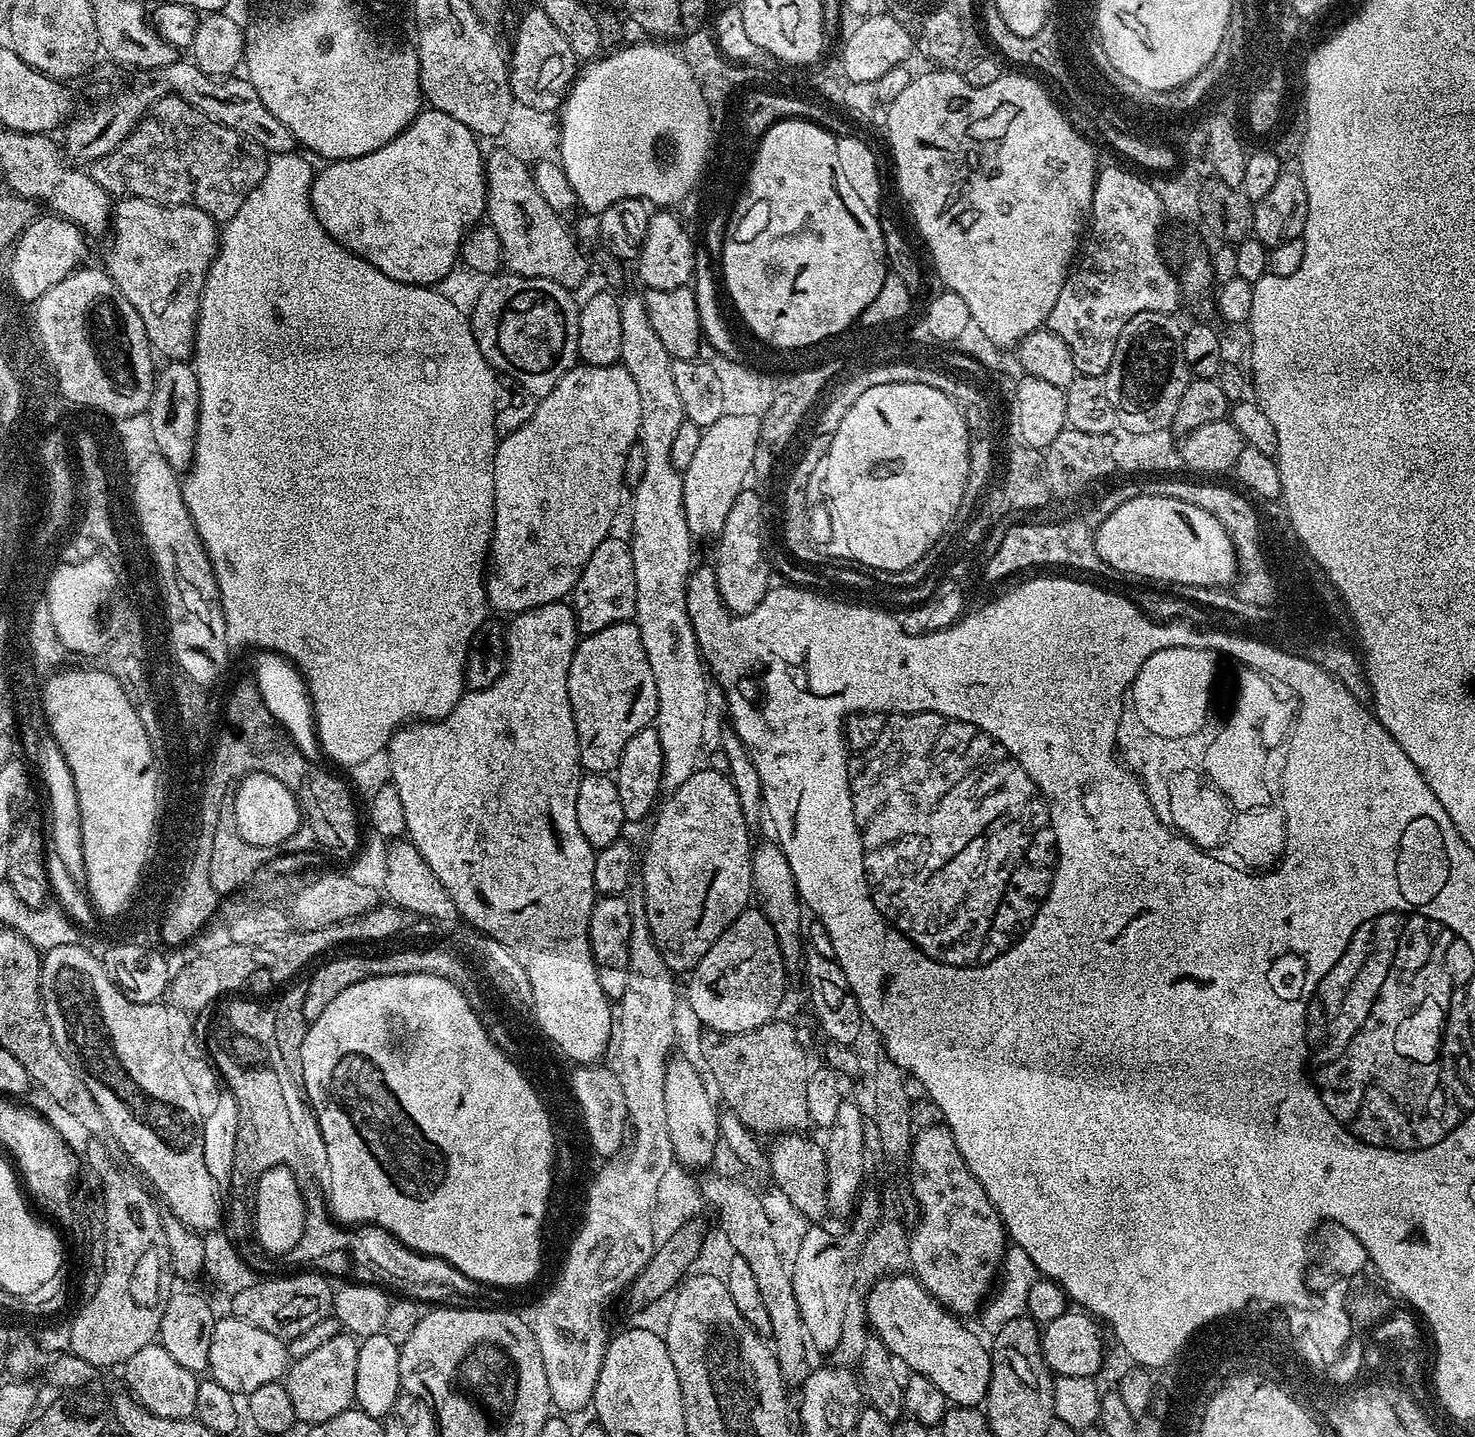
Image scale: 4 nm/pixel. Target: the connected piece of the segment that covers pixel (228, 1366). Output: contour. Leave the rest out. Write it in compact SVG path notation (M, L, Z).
M225 1315L226 1318L217 1319L214 1334L210 1334L210 1358L208 1372L210 1378L233 1394L247 1394L258 1390L258 1386L277 1383L287 1373L290 1367L288 1345L279 1340L274 1334L266 1334L266 1330L258 1330L258 1326L250 1326L250 1322L242 1322L234 1315Z

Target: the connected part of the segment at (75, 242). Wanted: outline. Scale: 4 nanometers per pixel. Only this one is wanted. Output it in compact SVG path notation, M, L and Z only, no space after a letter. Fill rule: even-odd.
M55 214L44 215L33 220L20 233L10 252L12 261L8 264L8 280L12 283L17 298L28 302L34 302L42 294L46 294L50 286L58 286L62 278L81 267L83 260L80 259L84 256L86 236L80 231L80 227Z

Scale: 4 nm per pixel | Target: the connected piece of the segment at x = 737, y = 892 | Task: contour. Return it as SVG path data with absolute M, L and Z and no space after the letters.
M707 766L697 767L696 772L690 774L690 778L686 778L686 782L682 782L682 786L678 786L674 791L667 793L666 799L659 805L651 824L652 833L648 836L648 845L645 846L644 852L642 848L642 859L638 864L638 884L640 880L640 888L644 891L642 899L646 922L650 928L650 934L654 938L654 946L658 946L658 954L662 954L662 962L666 962L666 966L673 974L681 974L680 972L688 974L698 966L698 962L702 962L702 958L706 958L706 950L710 950L710 946L714 946L714 942L718 942L720 935L746 911L750 904L748 899L753 899L752 850L754 840L748 837L750 825L742 814L742 802L738 802L738 794L734 790L732 781L727 776L718 774L713 768Z

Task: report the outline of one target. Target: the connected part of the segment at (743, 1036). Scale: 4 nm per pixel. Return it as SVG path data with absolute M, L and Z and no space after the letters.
M774 1018L772 1019L772 1021L769 1022L769 1024L764 1024L761 1028L756 1028L753 1030L753 1032L739 1032L738 1034L726 1034L725 1032L709 1032L707 1030L701 1031L701 1036L700 1036L700 1056L702 1059L704 1059L704 1064L706 1067L708 1067L708 1072L707 1075L710 1077L711 1080L711 1076L712 1075L712 1080L711 1083L714 1085L715 1088L715 1084L716 1083L716 1088L715 1091L718 1093L719 1096L719 1092L720 1091L720 1096L722 1099L724 1099L725 1101L723 1102L725 1105L727 1105L727 1107L730 1107L732 1109L734 1109L739 1118L741 1119L742 1123L744 1123L745 1127L747 1127L749 1130L751 1130L753 1133L756 1134L761 1134L760 1132L772 1132L771 1134L779 1134L781 1132L794 1132L800 1129L803 1129L803 1124L807 1125L809 1123L809 1119L808 1119L808 1111L806 1110L806 1090L808 1089L808 1078L810 1075L810 1067L808 1068L808 1056L806 1053L804 1053L804 1048L802 1045L800 1045L800 1036L798 1033L796 1033L796 1028L794 1025L792 1024L787 1024L786 1021L784 1020L780 1020L781 1018Z

